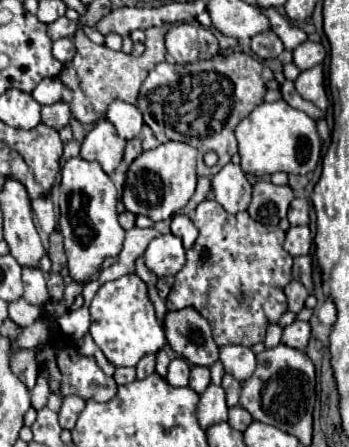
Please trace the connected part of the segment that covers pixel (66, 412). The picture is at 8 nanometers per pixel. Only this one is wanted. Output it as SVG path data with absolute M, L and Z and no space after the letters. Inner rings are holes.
M67 395L65 401L63 401L63 407L59 411L59 425L63 429L73 429L77 419L79 419L79 413L83 411L85 407L85 401L79 399L77 395Z

